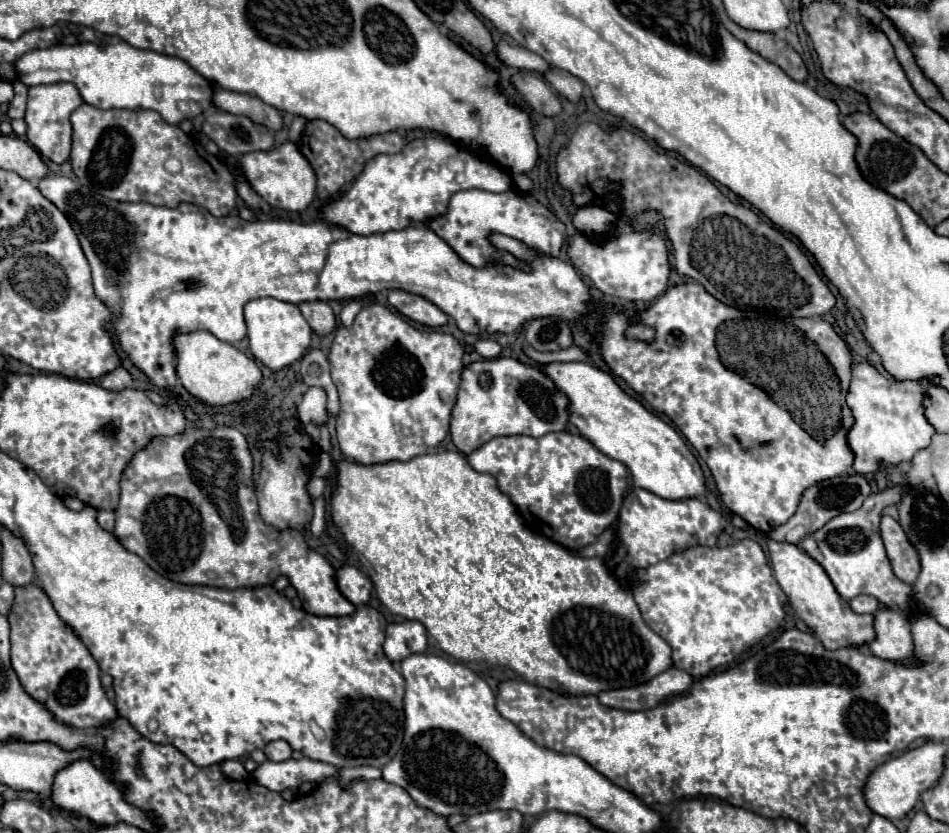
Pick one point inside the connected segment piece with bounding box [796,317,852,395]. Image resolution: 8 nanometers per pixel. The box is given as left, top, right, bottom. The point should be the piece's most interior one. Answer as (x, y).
(836, 351)

